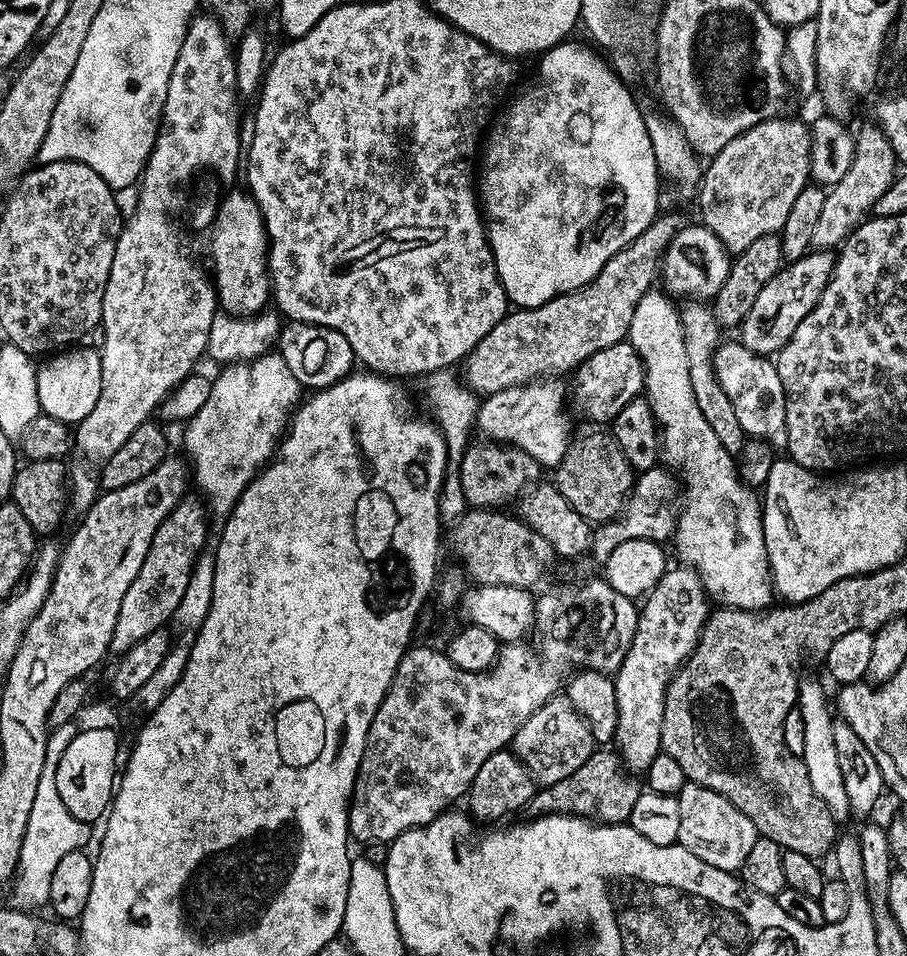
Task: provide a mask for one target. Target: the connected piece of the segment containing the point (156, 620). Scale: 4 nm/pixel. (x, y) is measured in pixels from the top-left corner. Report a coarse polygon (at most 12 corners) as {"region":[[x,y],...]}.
{"region":[[184,497],[122,598],[109,655],[163,629],[208,538]]}

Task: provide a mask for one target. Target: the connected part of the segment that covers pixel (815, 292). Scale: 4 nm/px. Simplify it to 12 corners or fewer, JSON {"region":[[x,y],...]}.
{"region":[[810,250],[758,290],[739,343],[778,354],[836,268]]}

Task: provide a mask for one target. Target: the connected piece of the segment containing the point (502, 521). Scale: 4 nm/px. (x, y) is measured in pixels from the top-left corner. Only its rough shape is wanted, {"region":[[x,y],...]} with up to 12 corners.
{"region":[[472,508],[446,544],[469,581],[531,589],[550,542],[504,510]]}

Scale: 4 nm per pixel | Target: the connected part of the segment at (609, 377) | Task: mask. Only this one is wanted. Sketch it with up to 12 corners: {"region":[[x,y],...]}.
{"region":[[627,342],[574,370],[570,408],[611,422],[644,392],[644,363]]}

